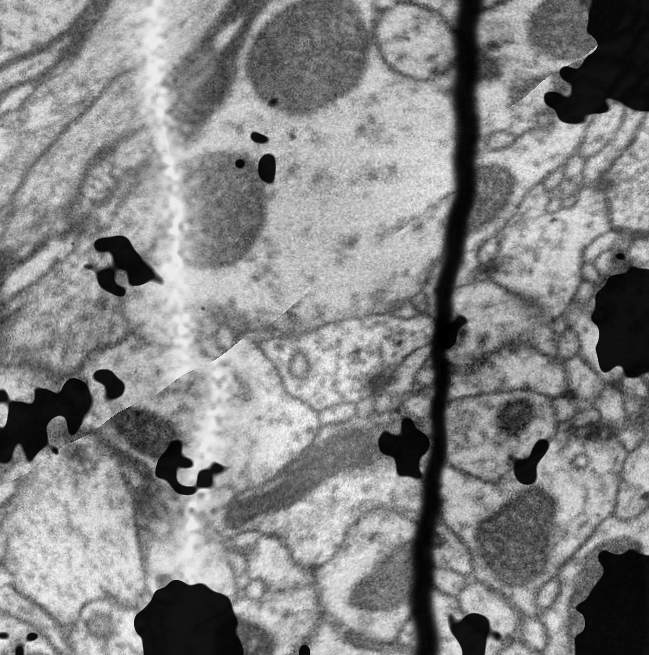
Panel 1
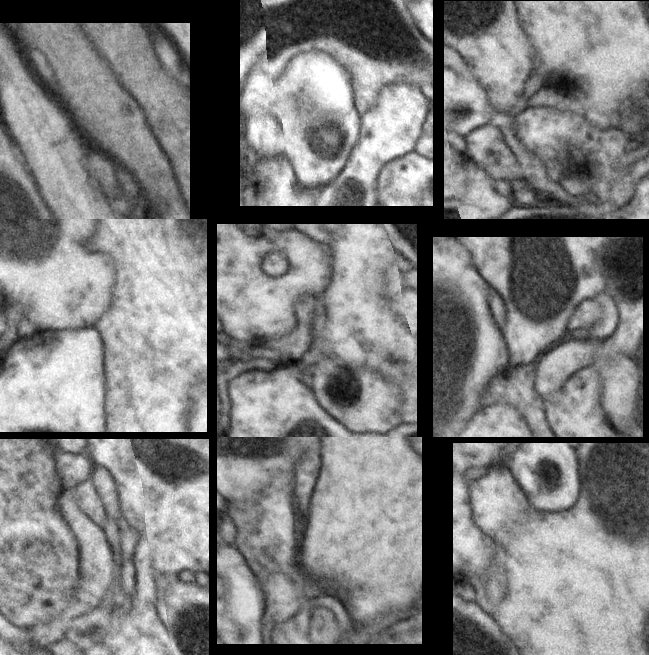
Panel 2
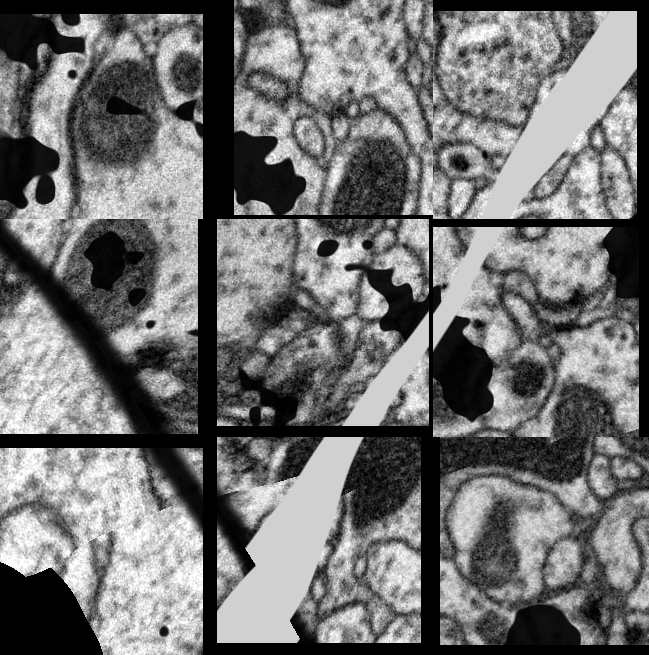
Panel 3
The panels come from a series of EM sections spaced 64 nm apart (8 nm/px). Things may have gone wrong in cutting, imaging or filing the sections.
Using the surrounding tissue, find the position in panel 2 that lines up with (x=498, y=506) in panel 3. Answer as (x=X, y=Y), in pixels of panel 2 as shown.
(x=304, y=84)

